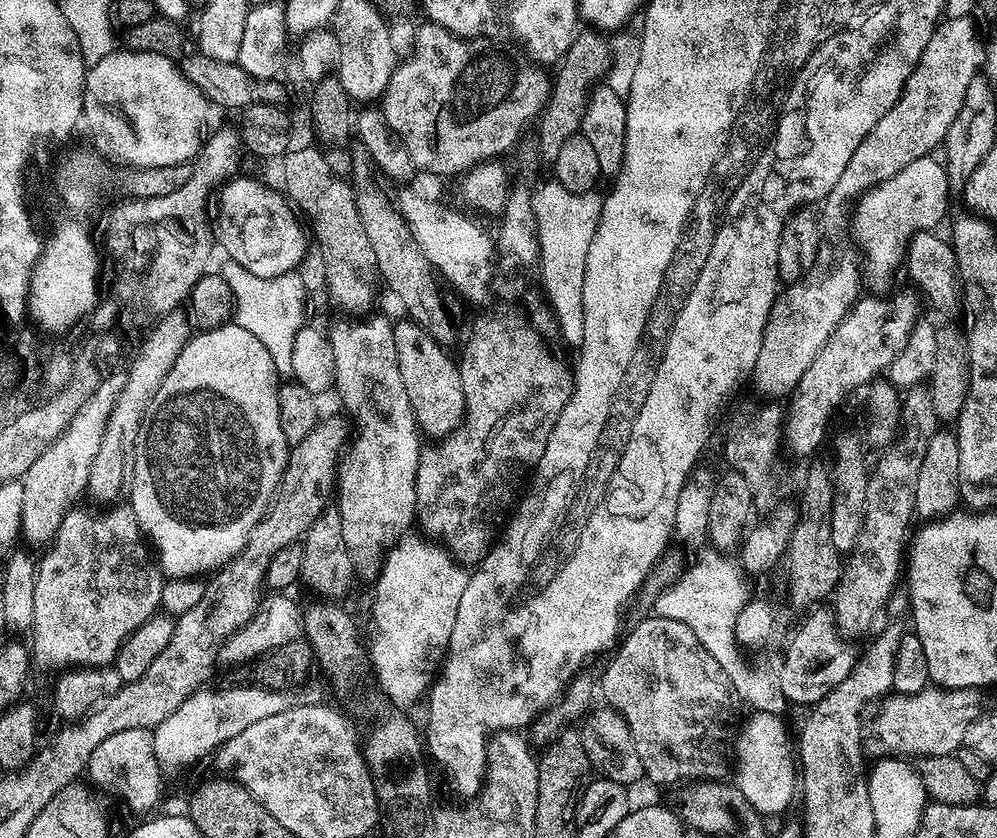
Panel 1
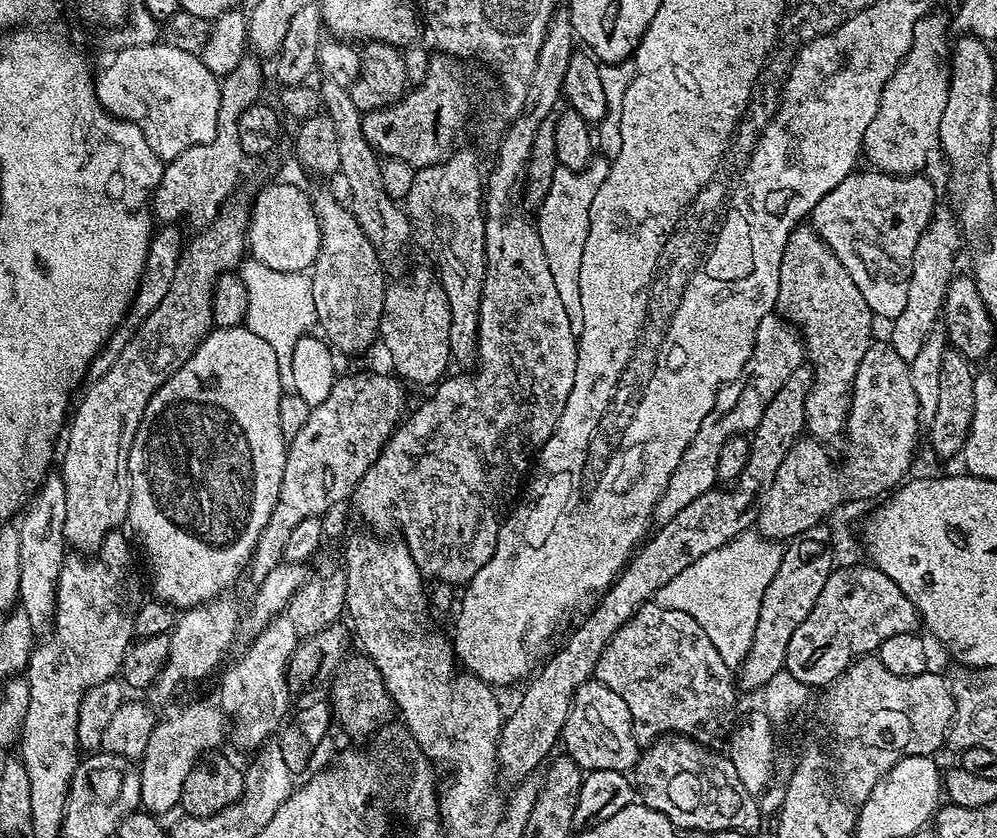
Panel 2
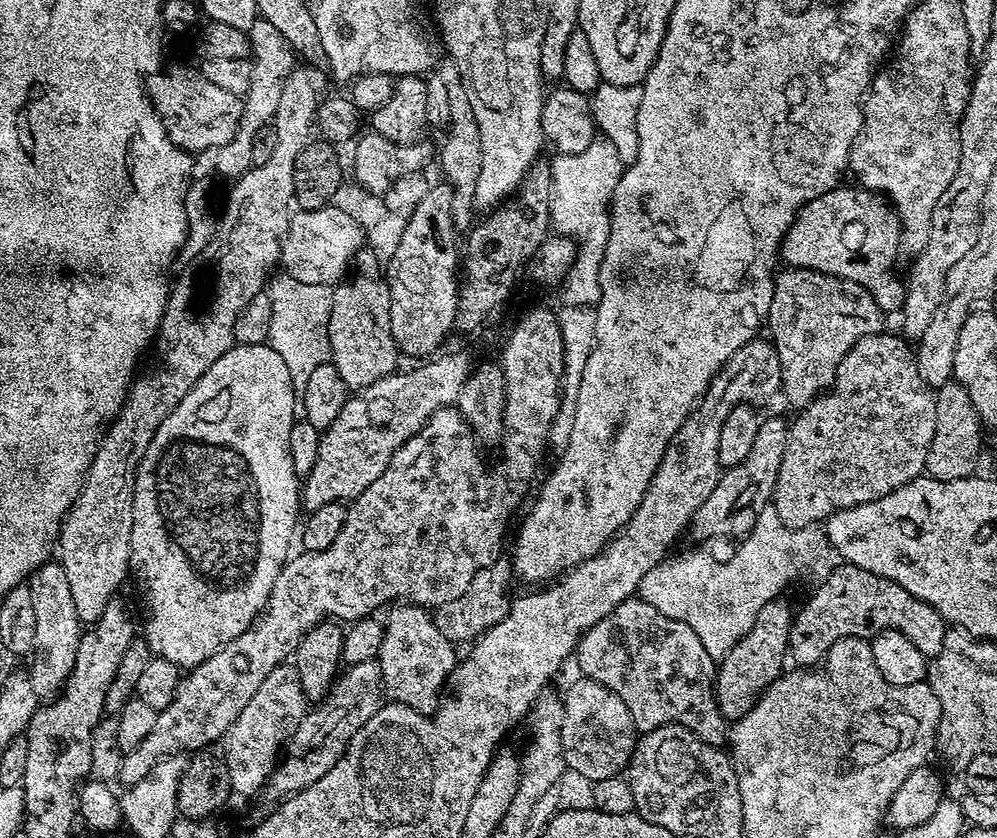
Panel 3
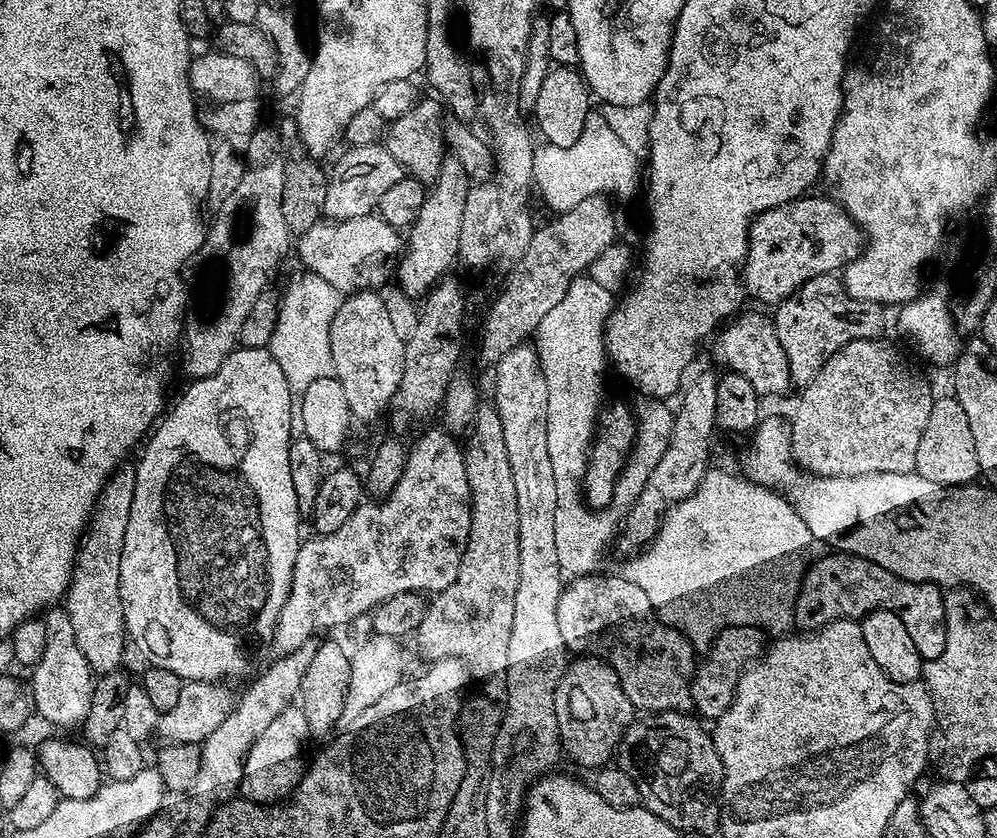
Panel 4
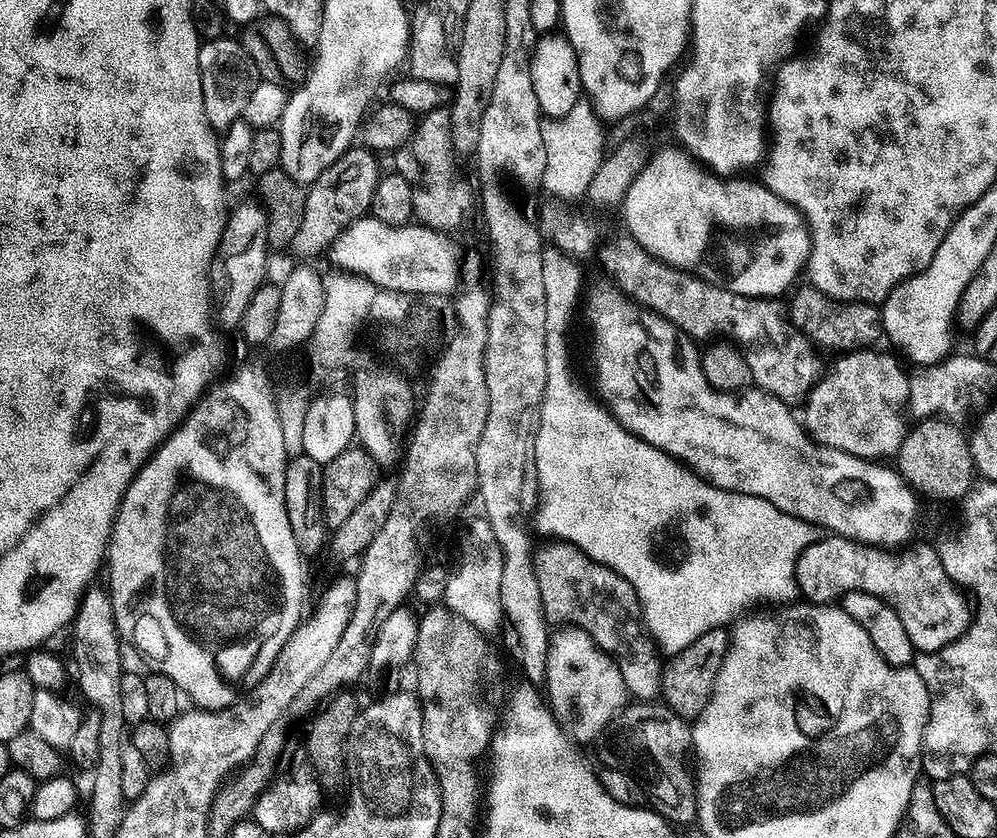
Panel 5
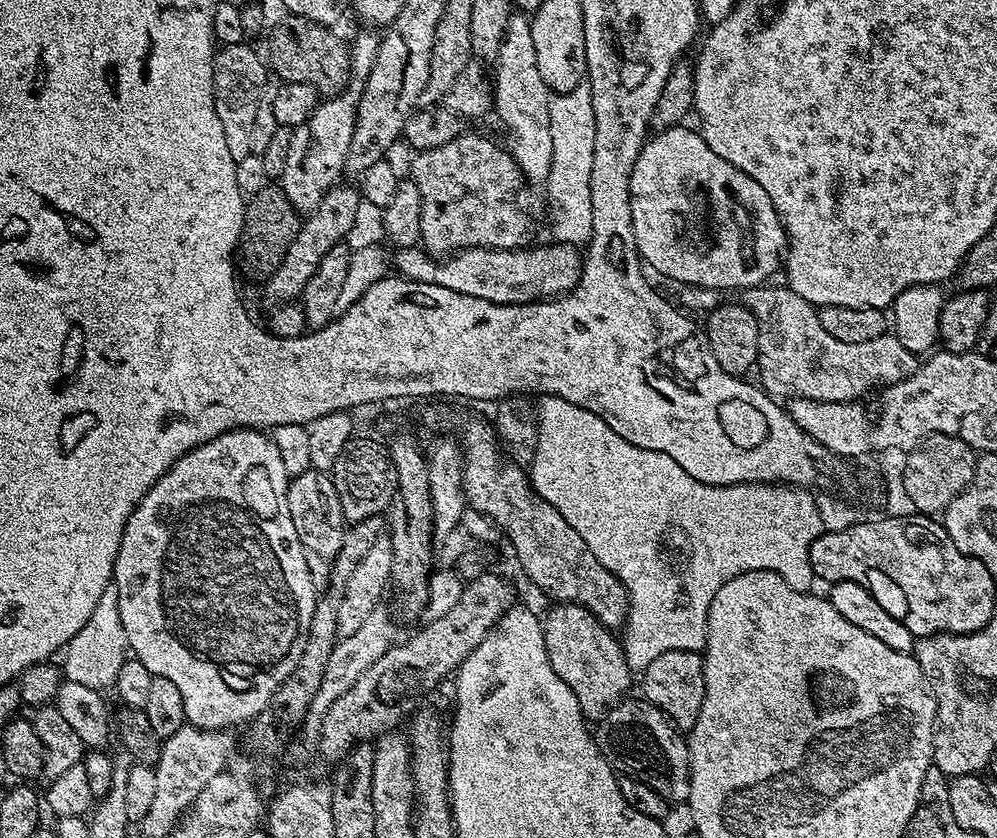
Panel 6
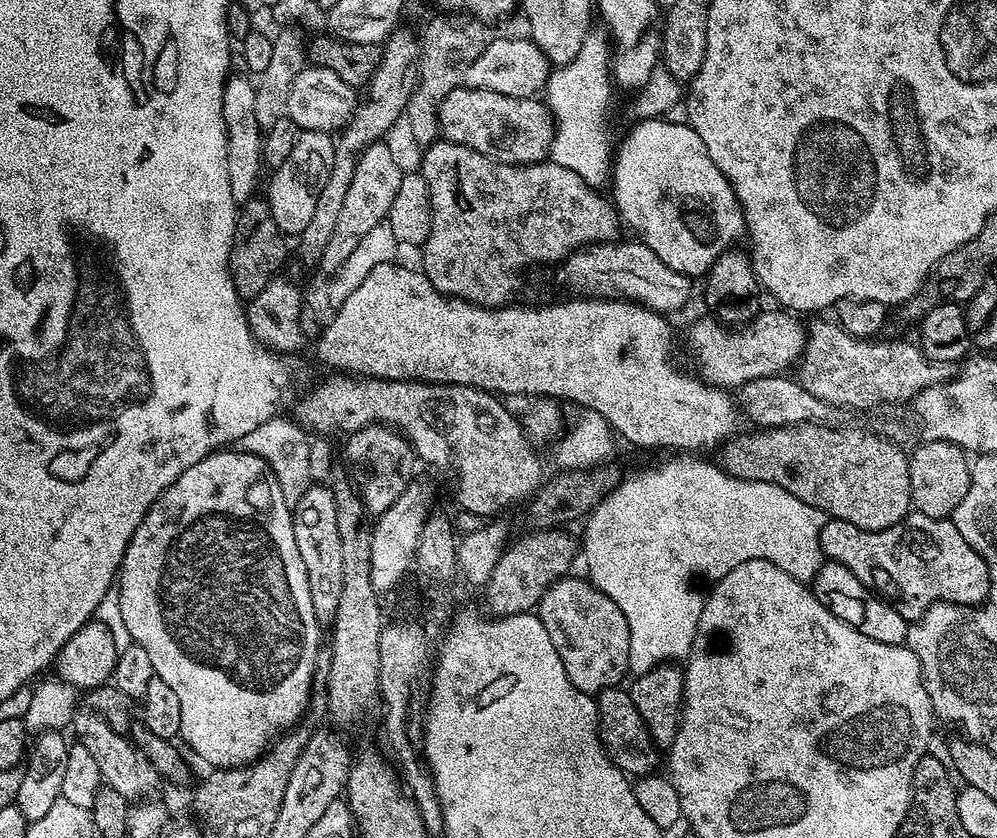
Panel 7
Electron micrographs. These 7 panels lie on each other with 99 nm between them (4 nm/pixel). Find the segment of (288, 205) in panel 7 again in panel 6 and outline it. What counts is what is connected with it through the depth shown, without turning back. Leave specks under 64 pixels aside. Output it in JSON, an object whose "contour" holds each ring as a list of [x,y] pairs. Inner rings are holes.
{"contour":[[[360,36],[350,44],[350,79],[341,96],[321,99],[311,115],[292,128],[290,150],[286,154],[284,173],[278,177],[279,187],[283,189],[290,206],[299,214],[309,214],[315,210],[322,198],[339,181],[344,172],[346,150],[350,150],[350,134],[354,132],[356,107],[360,101],[360,92],[364,89],[364,80],[374,66],[377,37]]]}

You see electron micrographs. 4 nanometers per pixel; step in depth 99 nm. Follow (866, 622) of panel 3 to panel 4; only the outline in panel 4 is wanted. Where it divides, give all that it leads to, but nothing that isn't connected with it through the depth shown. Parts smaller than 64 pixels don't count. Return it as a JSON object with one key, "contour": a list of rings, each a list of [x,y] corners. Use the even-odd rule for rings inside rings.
{"contour":[[[836,552],[816,564],[814,562],[805,571],[805,576],[800,583],[800,594],[806,600],[808,596],[808,608],[804,605],[804,602],[797,603],[794,613],[795,623],[817,629],[835,620],[863,618],[866,613],[872,612],[876,608],[890,608],[905,623],[910,638],[913,639],[914,646],[918,648],[920,656],[926,662],[938,658],[938,655],[942,654],[947,636],[941,589],[935,584],[921,586],[901,581],[893,578],[891,572],[884,568],[884,576],[878,574],[878,572],[876,574],[872,572],[872,578],[868,578],[868,590],[866,592],[838,592],[838,586],[833,584],[838,576],[836,576],[836,572],[832,574],[832,570],[840,570],[838,560],[855,560],[856,557],[856,555]]]}

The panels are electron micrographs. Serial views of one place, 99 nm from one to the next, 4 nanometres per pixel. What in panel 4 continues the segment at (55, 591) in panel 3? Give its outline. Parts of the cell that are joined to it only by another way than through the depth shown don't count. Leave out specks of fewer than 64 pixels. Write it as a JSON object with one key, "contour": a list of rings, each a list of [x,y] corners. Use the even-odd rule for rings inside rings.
{"contour":[[[53,606],[47,609],[43,617],[45,626],[48,628],[46,634],[45,649],[41,660],[31,669],[32,682],[30,691],[32,707],[35,715],[40,715],[48,724],[57,724],[60,728],[72,728],[75,724],[83,725],[90,714],[90,702],[96,689],[96,680],[92,668],[86,662],[82,650],[78,650],[78,642],[74,639],[74,626],[70,626],[70,618],[63,607]]]}

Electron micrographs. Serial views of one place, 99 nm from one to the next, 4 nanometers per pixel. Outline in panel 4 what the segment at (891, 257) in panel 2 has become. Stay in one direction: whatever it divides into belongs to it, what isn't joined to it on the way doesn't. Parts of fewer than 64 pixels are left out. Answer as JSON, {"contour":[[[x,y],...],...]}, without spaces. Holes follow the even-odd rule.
{"contour":[[[811,196],[766,210],[752,221],[752,226],[748,229],[746,237],[748,261],[744,264],[744,272],[742,268],[742,280],[747,291],[749,288],[758,299],[765,300],[769,306],[779,304],[814,276],[839,273],[849,260],[859,255],[862,247],[862,232],[848,217],[848,211],[831,198],[822,200]]]}

